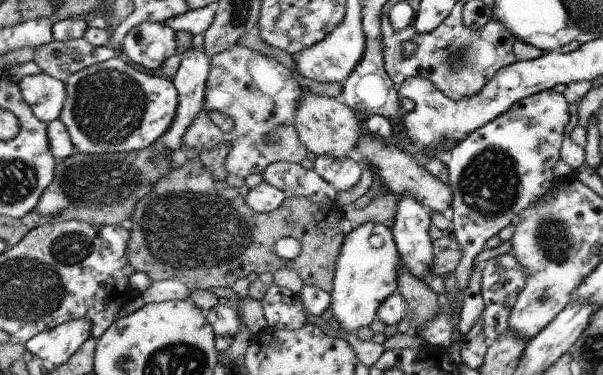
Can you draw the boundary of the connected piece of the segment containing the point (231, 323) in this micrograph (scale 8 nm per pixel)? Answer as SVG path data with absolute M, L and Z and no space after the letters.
M215 304L208 311L208 321L216 330L216 346L222 354L229 353L233 338L241 329L240 315L230 304Z

